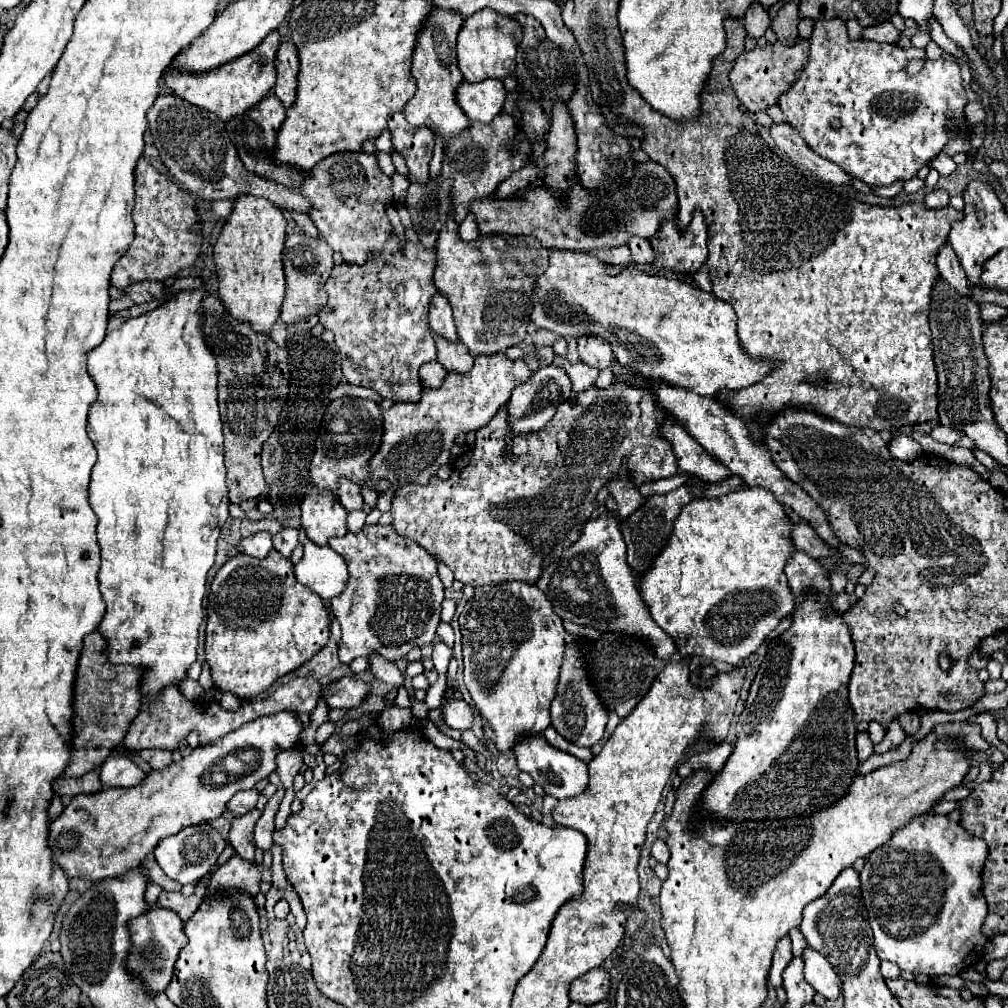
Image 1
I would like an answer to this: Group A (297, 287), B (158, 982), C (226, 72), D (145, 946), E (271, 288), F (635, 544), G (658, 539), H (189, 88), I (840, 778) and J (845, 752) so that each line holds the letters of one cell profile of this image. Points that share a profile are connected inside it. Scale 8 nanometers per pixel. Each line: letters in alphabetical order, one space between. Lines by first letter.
A
B D
C H
E
F G
I J

